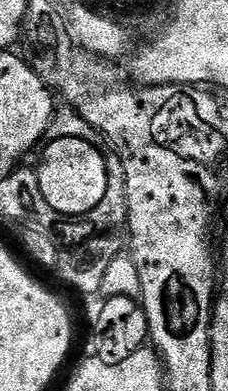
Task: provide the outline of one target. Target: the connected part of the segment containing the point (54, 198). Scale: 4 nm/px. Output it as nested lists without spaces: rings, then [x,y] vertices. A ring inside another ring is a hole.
[[[81,138],[59,139],[44,147],[45,155],[41,158],[41,166],[36,167],[39,188],[47,203],[65,215],[81,215],[89,212],[106,195],[107,164],[105,154],[98,147]]]

